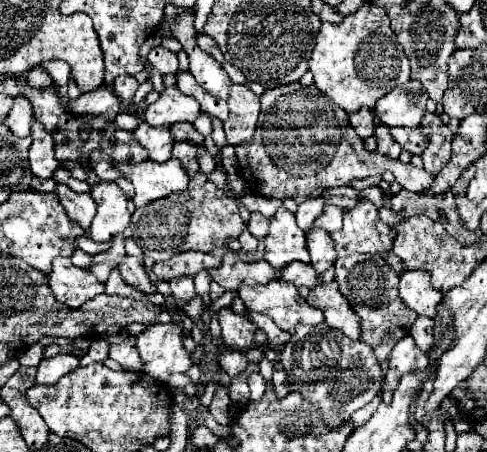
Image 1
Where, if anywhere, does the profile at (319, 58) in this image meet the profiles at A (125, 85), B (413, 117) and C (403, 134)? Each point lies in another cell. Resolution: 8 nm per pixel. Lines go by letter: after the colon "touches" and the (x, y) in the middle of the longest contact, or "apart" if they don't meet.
A: apart
B: touches (389, 91)
C: apart

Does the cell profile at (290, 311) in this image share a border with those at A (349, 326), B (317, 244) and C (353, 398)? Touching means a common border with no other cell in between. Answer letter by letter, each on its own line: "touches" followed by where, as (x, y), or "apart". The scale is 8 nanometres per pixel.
A: touches (316, 307)
B: apart
C: touches (306, 324)

